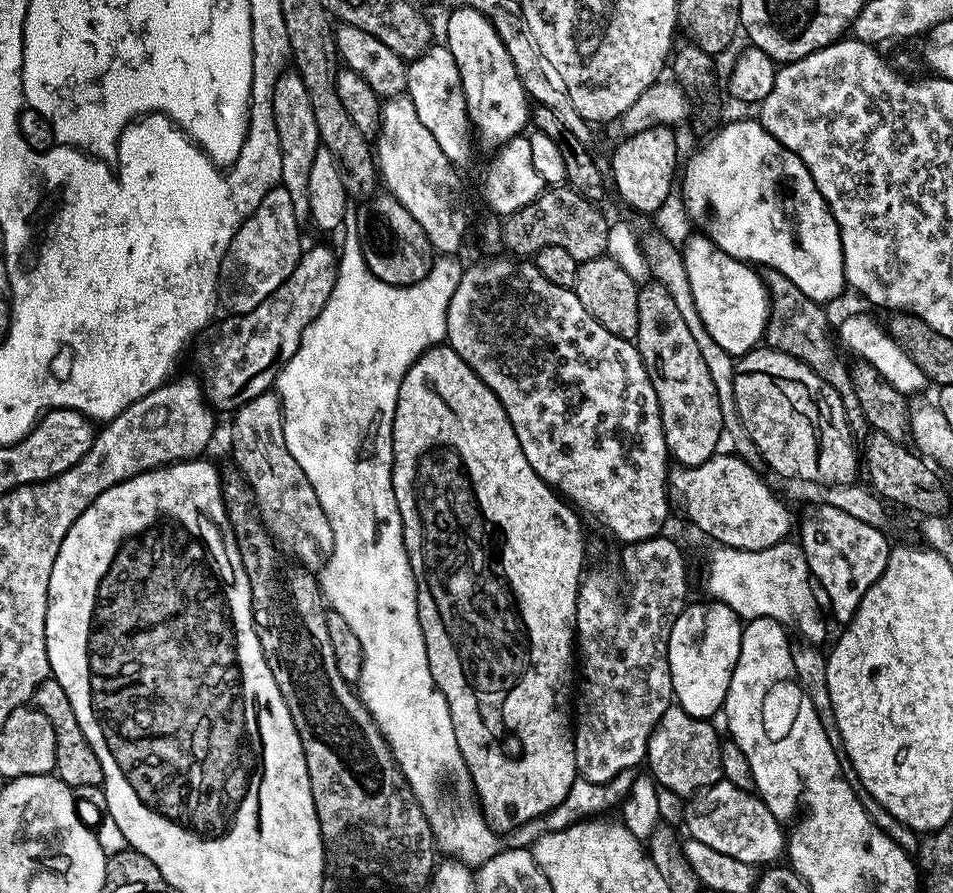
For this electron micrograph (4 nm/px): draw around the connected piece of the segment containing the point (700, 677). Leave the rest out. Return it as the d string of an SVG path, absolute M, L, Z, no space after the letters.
M715 598L705 604L689 603L670 630L668 661L675 703L691 716L712 718L723 709L730 678L740 653L742 621L730 606Z

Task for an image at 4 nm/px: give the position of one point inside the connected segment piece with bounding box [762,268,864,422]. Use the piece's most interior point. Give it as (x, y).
(804, 335)

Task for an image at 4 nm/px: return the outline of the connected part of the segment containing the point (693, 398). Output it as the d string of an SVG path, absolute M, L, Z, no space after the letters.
M651 283L637 291L638 334L634 343L649 373L661 376L661 380L653 379L652 385L660 407L664 441L671 455L675 459L677 456L680 459L677 461L684 466L701 464L717 455L716 443L725 435L714 378L710 378L710 370L702 362L702 350L698 350L698 342L694 342L694 334L690 334L690 326L686 326L668 286Z

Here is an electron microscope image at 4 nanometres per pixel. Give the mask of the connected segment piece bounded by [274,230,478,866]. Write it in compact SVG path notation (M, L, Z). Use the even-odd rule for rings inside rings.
M348 230L344 245L338 248L334 290L326 306L306 326L298 350L285 362L274 388L284 410L286 450L302 466L302 474L306 474L314 494L318 494L318 502L328 519L327 528L334 530L332 564L324 575L320 591L327 607L346 618L362 646L360 700L380 727L396 765L402 770L422 814L426 814L435 847L445 857L468 866L476 856L478 804L462 750L458 750L458 738L454 738L450 706L442 690L438 690L434 674L430 674L418 618L416 575L408 561L404 527L392 485L392 423L398 390L415 360L428 349L437 347L448 334L448 303L462 271L461 265L448 260L451 259L433 259L428 276L416 284L382 282L366 266L355 231Z

